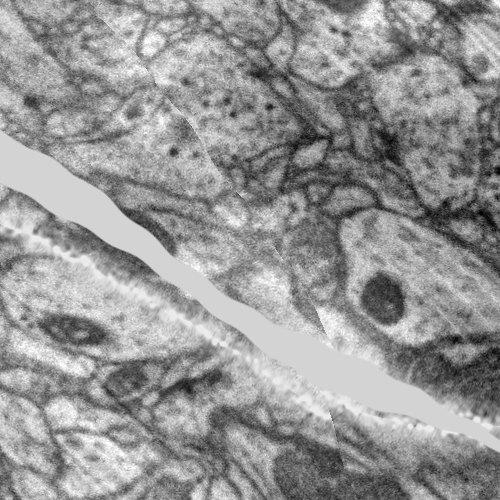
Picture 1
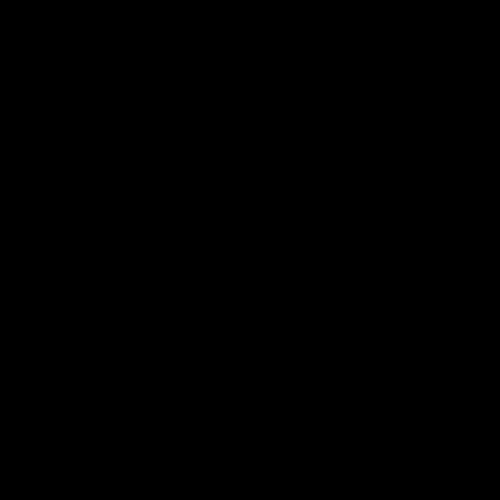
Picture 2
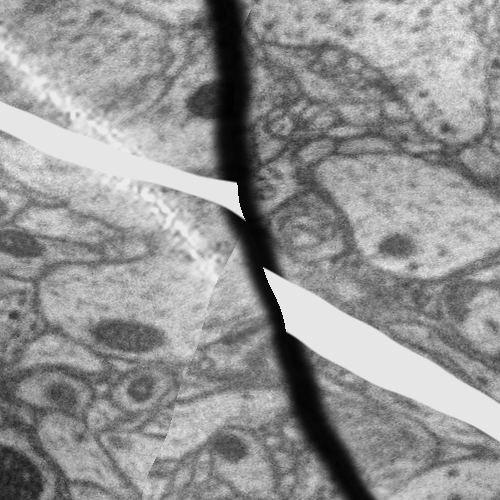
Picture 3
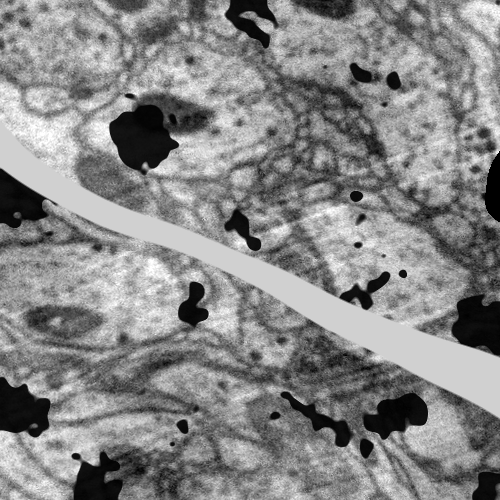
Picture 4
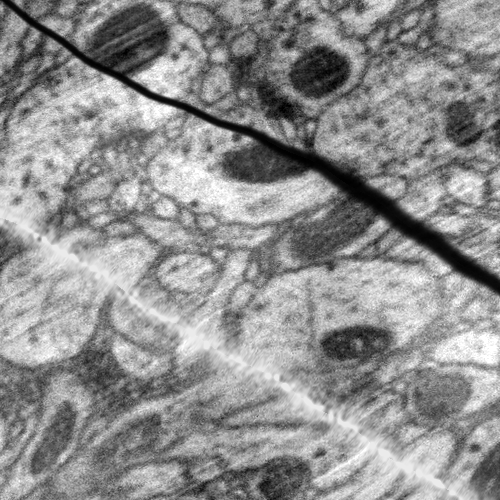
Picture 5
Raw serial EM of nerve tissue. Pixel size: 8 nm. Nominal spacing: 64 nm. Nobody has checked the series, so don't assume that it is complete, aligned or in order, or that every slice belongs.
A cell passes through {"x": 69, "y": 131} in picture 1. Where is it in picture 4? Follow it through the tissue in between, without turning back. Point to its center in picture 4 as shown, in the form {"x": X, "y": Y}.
{"x": 42, "y": 99}

